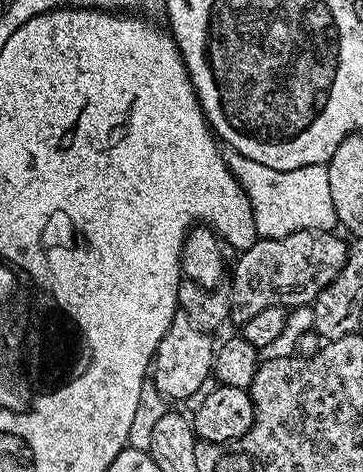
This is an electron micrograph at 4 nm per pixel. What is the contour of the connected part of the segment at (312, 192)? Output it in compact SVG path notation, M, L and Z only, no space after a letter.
M231 149L224 151L224 160L248 195L259 238L285 238L302 230L331 232L337 226L325 164L306 165L289 171L270 169L270 165L258 165L258 161L250 161L250 157Z

